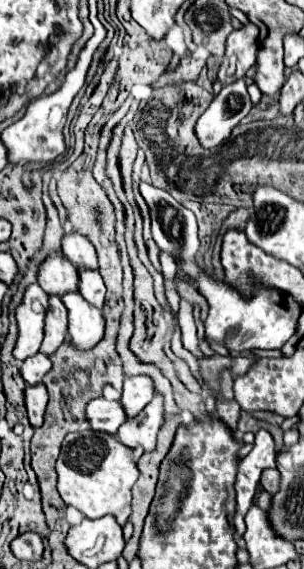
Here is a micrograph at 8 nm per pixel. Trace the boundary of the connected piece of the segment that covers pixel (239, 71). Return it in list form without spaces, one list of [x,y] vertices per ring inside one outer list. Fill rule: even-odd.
[[[249,23],[241,29],[235,29],[227,37],[227,51],[217,71],[217,77],[223,85],[231,85],[233,81],[243,79],[247,69],[255,63],[257,49],[259,49],[257,35],[259,29],[253,23]]]

